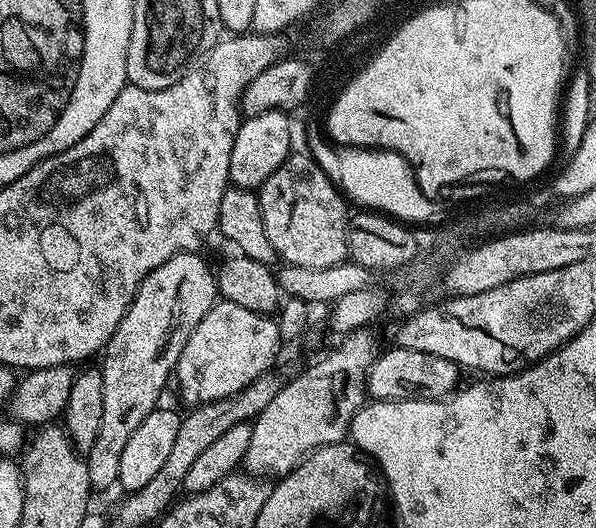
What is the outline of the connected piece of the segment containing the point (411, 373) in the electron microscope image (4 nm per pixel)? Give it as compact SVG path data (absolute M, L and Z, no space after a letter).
M398 347L380 352L371 368L367 371L367 397L376 401L398 401L400 399L426 399L437 401L450 397L456 389L460 388L459 381L460 366L452 363L449 359L441 359L441 355L429 355L425 351L409 351Z

